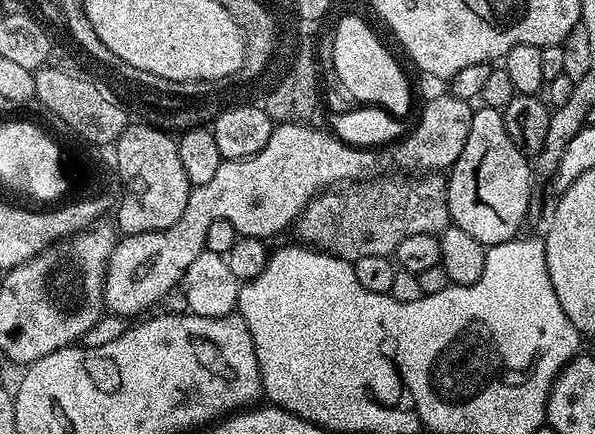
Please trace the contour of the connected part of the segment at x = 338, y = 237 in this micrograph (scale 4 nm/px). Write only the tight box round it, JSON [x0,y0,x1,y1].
[292,175,451,262]

